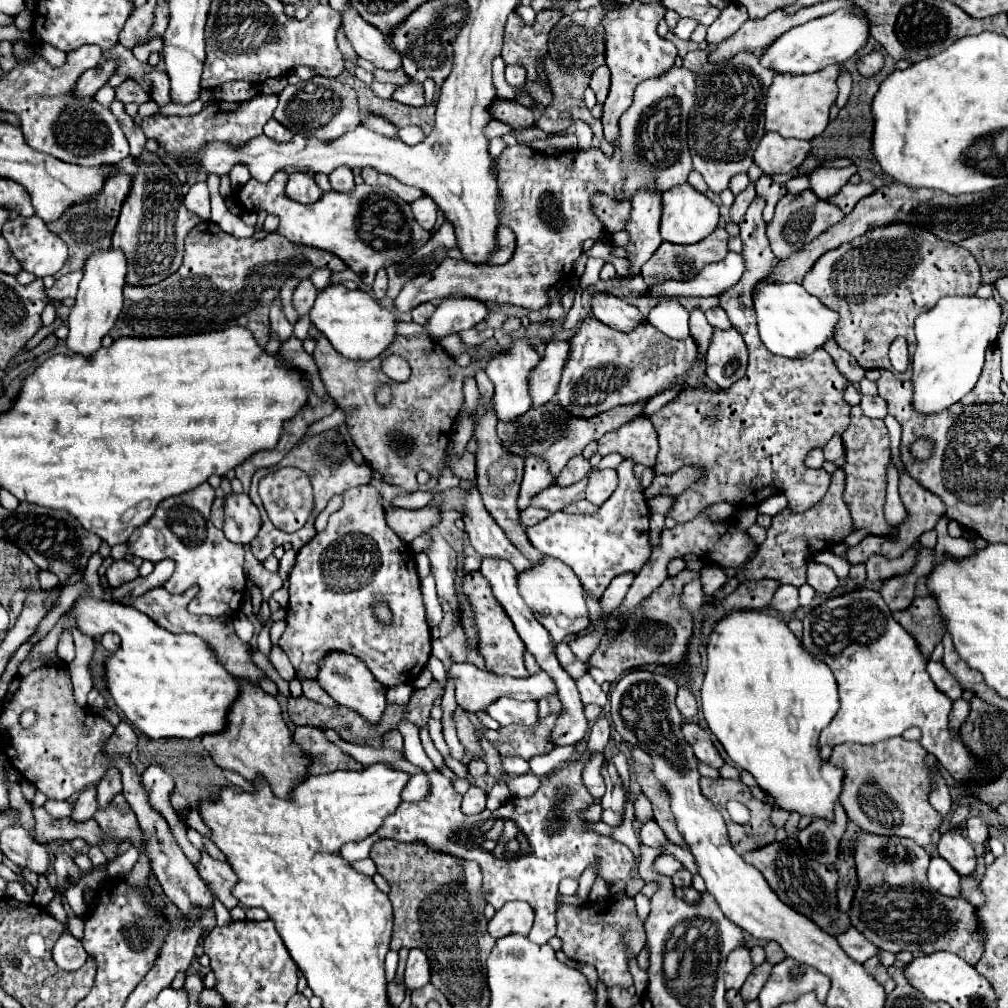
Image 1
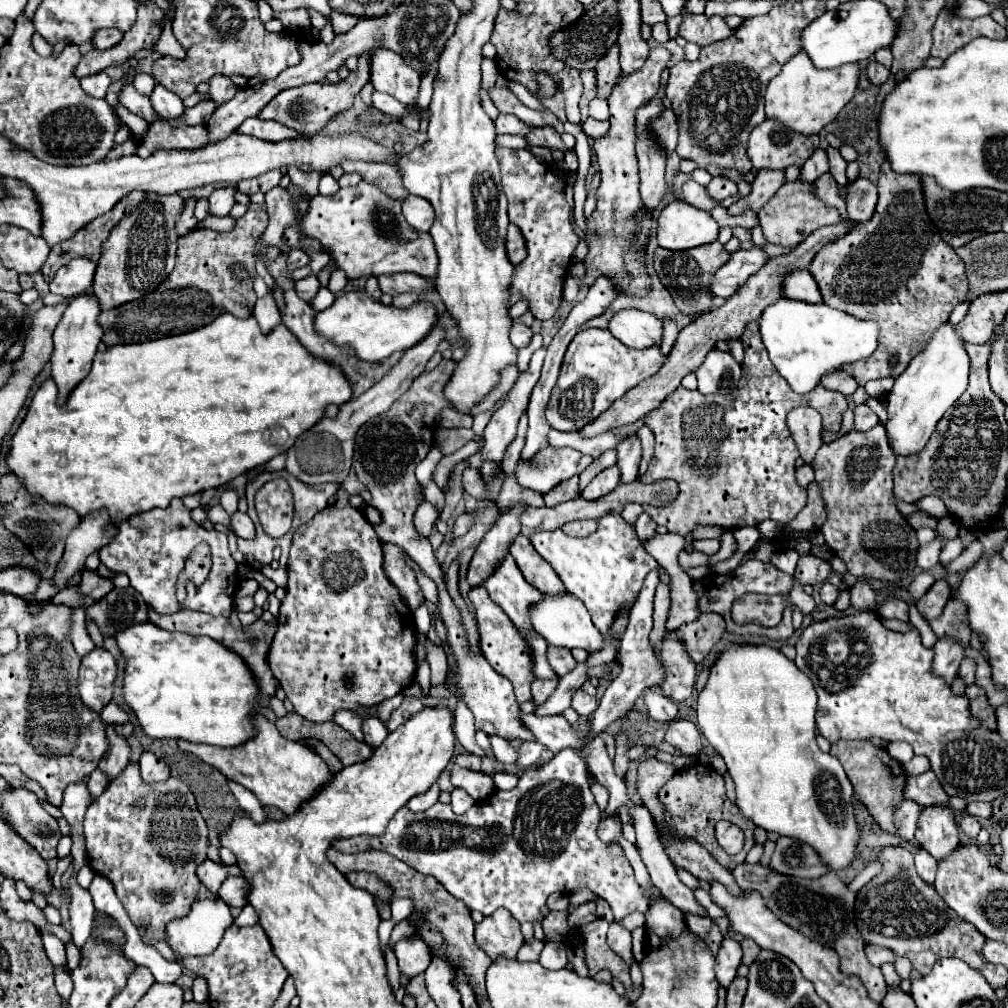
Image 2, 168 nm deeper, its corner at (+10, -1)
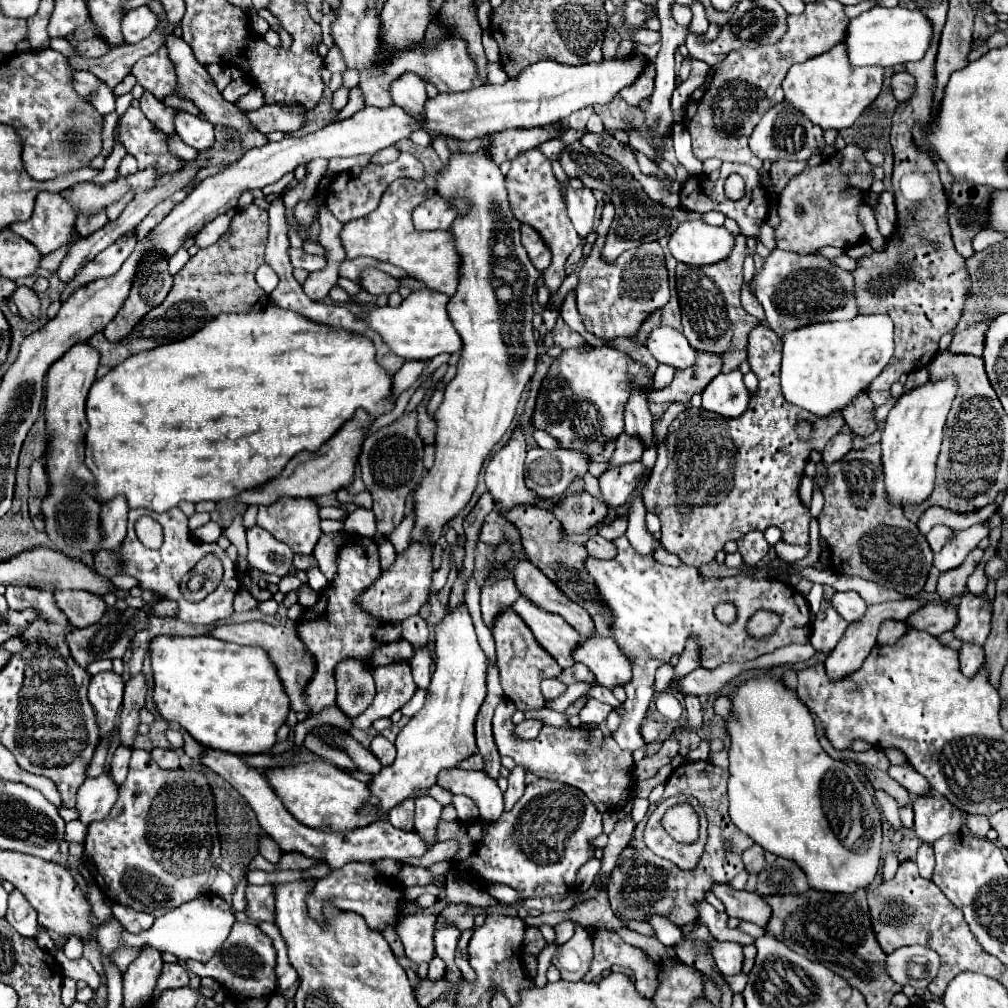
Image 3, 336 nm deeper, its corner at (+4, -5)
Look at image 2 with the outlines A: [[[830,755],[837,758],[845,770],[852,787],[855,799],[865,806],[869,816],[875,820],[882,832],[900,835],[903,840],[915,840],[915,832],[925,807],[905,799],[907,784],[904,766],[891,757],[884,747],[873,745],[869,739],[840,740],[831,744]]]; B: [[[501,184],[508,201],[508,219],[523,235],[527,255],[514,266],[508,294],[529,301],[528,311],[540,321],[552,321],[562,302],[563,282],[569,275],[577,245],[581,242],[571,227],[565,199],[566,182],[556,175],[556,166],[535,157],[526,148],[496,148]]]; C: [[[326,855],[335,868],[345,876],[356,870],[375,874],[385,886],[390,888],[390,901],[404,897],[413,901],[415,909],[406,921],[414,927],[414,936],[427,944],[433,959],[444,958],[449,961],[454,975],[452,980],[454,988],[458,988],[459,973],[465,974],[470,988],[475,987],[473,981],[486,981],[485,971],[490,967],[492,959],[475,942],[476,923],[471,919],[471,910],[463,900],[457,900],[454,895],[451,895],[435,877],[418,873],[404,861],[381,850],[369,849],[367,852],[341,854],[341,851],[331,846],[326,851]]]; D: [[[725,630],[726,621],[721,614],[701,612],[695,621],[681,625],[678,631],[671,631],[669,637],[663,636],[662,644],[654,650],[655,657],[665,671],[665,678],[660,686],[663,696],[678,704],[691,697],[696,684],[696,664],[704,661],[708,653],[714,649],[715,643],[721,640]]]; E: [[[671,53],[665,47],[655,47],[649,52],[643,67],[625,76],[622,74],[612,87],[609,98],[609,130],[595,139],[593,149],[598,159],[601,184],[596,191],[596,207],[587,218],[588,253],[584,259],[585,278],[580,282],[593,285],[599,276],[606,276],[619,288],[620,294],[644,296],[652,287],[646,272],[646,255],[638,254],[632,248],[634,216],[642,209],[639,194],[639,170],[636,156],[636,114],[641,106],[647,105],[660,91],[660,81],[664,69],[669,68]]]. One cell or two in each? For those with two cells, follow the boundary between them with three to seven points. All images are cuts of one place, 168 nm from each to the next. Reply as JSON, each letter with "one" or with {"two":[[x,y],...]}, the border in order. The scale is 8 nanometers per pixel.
{"A":{"two":[[905,799],[894,810],[894,822],[899,834]]},"B":"one","C":"one","D":{"two":[[678,631],[677,636],[684,643],[690,658],[695,664]]},"E":"one"}

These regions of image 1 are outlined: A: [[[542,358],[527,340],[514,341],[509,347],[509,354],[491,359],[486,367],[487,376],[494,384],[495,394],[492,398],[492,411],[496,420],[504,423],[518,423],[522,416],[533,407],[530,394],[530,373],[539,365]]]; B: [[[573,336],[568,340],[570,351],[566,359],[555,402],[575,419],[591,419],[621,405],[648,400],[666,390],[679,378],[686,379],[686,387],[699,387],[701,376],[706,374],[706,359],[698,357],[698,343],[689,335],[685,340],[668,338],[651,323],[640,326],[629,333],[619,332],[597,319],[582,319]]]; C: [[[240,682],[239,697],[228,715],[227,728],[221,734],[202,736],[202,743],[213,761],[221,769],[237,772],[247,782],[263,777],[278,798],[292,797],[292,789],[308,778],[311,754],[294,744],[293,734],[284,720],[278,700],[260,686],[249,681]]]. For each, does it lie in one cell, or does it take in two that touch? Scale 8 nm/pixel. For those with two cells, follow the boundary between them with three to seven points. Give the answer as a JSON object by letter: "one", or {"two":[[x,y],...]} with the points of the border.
{"A":"one","B":"one","C":"one"}

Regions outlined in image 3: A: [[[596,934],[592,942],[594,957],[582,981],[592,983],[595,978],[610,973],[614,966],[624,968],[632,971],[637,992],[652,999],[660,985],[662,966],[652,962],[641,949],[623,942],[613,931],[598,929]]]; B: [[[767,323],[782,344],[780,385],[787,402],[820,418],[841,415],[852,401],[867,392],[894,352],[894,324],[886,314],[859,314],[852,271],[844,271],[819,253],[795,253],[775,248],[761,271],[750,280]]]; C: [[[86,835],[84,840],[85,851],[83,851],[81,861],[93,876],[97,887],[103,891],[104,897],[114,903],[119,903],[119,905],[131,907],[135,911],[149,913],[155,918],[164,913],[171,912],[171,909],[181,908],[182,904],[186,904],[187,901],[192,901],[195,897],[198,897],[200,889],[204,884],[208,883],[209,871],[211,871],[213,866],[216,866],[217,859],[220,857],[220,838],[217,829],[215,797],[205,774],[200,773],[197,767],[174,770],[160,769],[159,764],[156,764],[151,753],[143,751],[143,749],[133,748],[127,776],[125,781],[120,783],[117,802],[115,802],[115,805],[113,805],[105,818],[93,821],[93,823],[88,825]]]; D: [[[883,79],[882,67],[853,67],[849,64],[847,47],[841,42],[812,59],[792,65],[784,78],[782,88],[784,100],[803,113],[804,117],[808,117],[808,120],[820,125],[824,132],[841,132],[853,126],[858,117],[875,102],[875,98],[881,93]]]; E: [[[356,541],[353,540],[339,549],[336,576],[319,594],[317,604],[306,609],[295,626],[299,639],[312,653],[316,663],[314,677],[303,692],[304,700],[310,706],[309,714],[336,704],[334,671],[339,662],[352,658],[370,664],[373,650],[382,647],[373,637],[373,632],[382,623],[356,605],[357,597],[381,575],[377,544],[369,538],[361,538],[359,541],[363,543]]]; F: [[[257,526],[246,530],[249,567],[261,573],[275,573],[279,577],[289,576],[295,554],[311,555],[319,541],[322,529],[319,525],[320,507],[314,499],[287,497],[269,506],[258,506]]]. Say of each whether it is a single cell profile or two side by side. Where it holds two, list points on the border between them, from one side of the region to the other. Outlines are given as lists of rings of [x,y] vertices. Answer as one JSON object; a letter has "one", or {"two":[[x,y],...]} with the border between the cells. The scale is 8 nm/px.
{"A":"one","B":{"two":[[860,314],[851,319],[803,325],[799,328],[790,329],[781,338]]},"C":"one","D":"one","E":"one","F":{"two":[[257,526],[267,530],[285,543],[294,554]]}}

